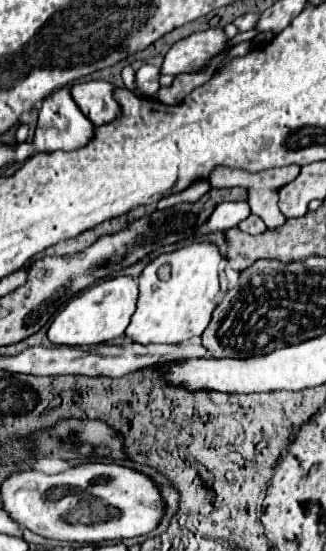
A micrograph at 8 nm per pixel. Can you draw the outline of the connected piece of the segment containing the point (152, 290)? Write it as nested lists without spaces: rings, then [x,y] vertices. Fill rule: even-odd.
[[[193,242],[177,252],[161,254],[145,266],[139,276],[137,310],[125,334],[137,344],[181,344],[193,336],[201,336],[211,320],[215,296],[219,294],[219,250],[209,242]],[[169,264],[169,280],[159,280],[157,270]]]

